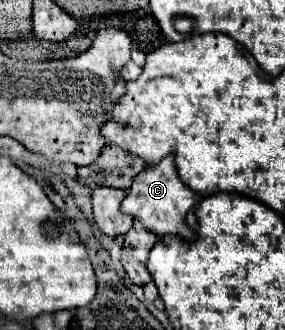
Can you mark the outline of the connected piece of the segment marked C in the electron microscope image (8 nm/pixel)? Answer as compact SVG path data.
M168 155L158 165L146 167L142 173L136 175L132 187L128 189L128 195L124 197L124 201L120 205L120 209L122 209L122 213L132 215L150 233L154 233L158 237L176 235L176 237L182 237L184 241L192 241L192 239L196 239L196 233L192 229L188 229L188 225L186 225L186 213L200 199L202 197L198 193L194 193L192 189L188 189L180 181L178 171L176 171L176 165L174 165L174 157Z

